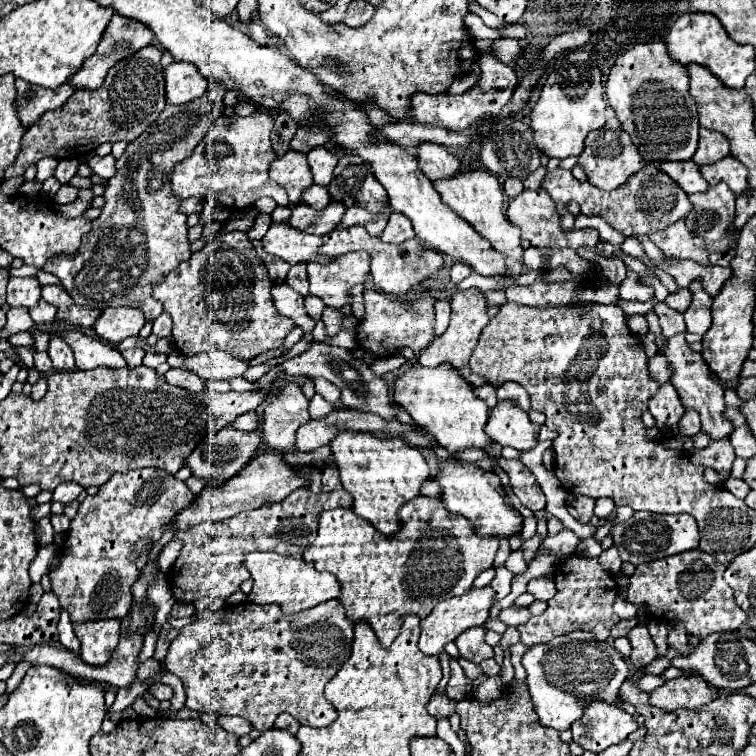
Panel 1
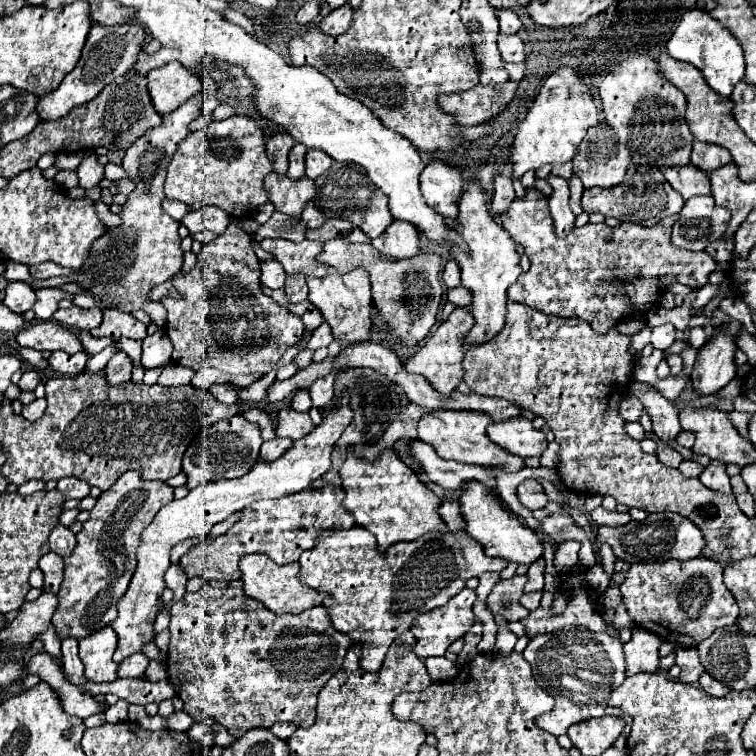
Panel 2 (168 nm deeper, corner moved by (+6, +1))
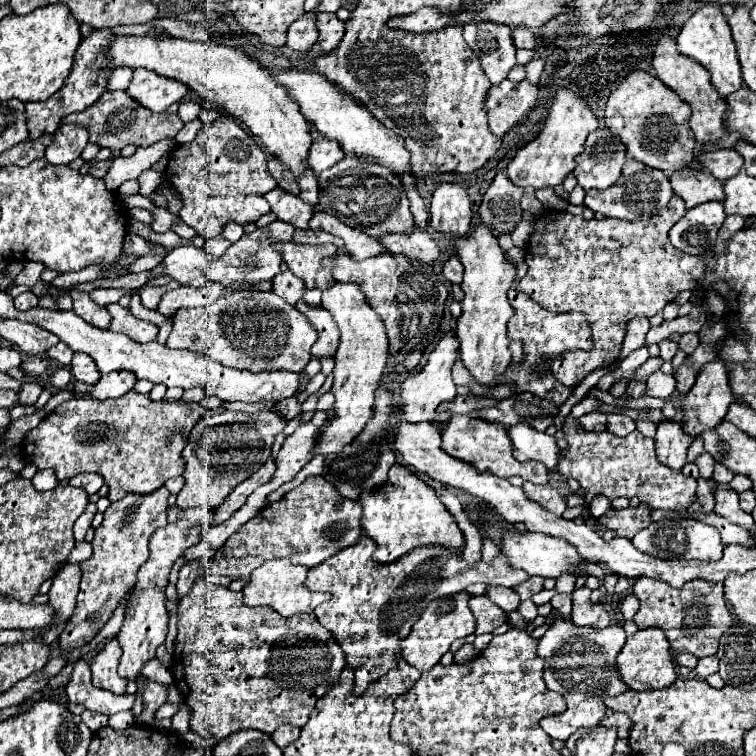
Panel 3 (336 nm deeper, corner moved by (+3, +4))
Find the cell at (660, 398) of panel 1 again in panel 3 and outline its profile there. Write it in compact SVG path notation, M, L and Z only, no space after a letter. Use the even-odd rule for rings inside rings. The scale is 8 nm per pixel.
M662 420L656 430L656 454L662 464L672 470L682 470L686 464L686 450L692 444L692 436L684 432L680 422Z

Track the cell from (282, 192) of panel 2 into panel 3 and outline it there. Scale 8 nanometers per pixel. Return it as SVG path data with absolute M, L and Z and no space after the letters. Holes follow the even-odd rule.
M274 188L270 190L266 196L264 196L272 208L272 212L288 222L288 224L294 224L294 228L300 228L300 230L308 230L308 222L314 214L314 208L312 204L304 202L302 198L282 190L282 188Z

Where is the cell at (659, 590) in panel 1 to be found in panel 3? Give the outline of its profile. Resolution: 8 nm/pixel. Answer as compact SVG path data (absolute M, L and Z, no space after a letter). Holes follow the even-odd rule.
M640 576L632 584L632 594L640 602L640 610L634 616L638 628L656 626L664 630L672 654L690 652L694 656L712 656L718 650L720 636L732 626L734 616L724 598L722 582L708 580L690 580L682 588L670 588L664 580L654 580L648 576Z

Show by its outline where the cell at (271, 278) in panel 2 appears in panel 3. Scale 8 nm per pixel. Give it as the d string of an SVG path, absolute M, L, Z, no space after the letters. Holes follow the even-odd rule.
M290 270L276 274L276 278L272 280L274 284L274 294L278 294L280 298L284 298L288 304L296 304L298 300L302 300L302 292L304 292L304 282L296 276L292 276Z

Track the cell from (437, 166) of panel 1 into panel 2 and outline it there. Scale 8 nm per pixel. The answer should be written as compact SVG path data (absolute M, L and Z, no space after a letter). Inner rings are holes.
M431 161L421 173L421 191L439 215L455 219L459 213L457 201L463 193L461 171L441 161Z

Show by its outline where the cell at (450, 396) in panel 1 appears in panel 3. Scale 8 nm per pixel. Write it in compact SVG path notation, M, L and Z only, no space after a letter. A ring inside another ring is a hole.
M456 414L452 420L440 426L440 438L442 438L442 448L454 458L460 460L470 460L470 464L476 464L480 470L490 470L500 478L510 478L510 476L522 476L524 480L530 480L534 484L548 484L548 470L544 464L536 460L528 462L518 462L512 456L512 446L508 444L508 434L506 428L500 424L486 422L482 418L472 418L468 414Z

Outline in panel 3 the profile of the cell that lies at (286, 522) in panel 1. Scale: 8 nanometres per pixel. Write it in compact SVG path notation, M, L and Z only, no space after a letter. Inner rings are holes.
M322 476L306 478L296 490L288 492L282 500L264 506L252 520L240 526L238 532L232 534L206 562L208 574L226 576L230 580L250 578L252 570L270 558L290 558L292 564L312 568L340 552L340 548L356 544L362 536L360 518L360 502L344 498Z

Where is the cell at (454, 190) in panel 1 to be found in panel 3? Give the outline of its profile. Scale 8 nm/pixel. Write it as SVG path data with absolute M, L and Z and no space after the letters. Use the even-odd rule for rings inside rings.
M484 224L476 226L470 236L456 238L456 254L464 266L464 280L460 288L464 290L462 316L458 318L456 336L460 340L460 360L470 370L470 374L484 386L494 386L496 378L504 374L510 364L510 340L506 338L506 324L514 316L508 304L508 290L516 282L516 266L508 260L506 252L500 248L498 238Z

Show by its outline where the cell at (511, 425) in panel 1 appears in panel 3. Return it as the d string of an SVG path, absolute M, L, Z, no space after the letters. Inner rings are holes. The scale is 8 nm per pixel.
M516 424L508 428L508 438L512 440L514 458L520 462L538 460L546 464L546 468L556 468L556 462L562 456L554 436L538 432L528 424Z

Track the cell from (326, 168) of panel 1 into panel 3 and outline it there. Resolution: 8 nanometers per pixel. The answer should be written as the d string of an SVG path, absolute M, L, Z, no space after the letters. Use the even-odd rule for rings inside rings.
M320 136L310 146L308 164L310 164L312 172L318 176L320 172L324 172L324 170L332 168L336 162L340 162L342 158L344 158L344 152L340 152L340 146L334 140L324 140Z

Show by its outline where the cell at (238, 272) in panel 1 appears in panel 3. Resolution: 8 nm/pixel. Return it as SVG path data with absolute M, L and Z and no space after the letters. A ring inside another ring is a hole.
M244 290L230 292L216 304L204 308L180 308L172 316L172 332L168 336L168 348L184 348L210 356L212 360L248 372L274 372L290 370L302 372L302 368L312 358L310 348L318 334L310 322L286 302L282 308L282 298L276 294L248 294Z

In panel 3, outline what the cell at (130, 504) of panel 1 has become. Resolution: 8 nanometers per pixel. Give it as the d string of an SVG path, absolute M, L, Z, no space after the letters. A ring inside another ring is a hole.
M160 486L156 492L150 494L130 492L122 500L112 502L108 506L108 510L104 512L104 522L96 528L92 540L92 558L80 562L82 580L76 610L58 638L62 650L76 650L82 644L90 642L112 618L122 598L134 588L136 572L148 560L148 538L156 528L166 524L168 496L170 492L164 486Z

